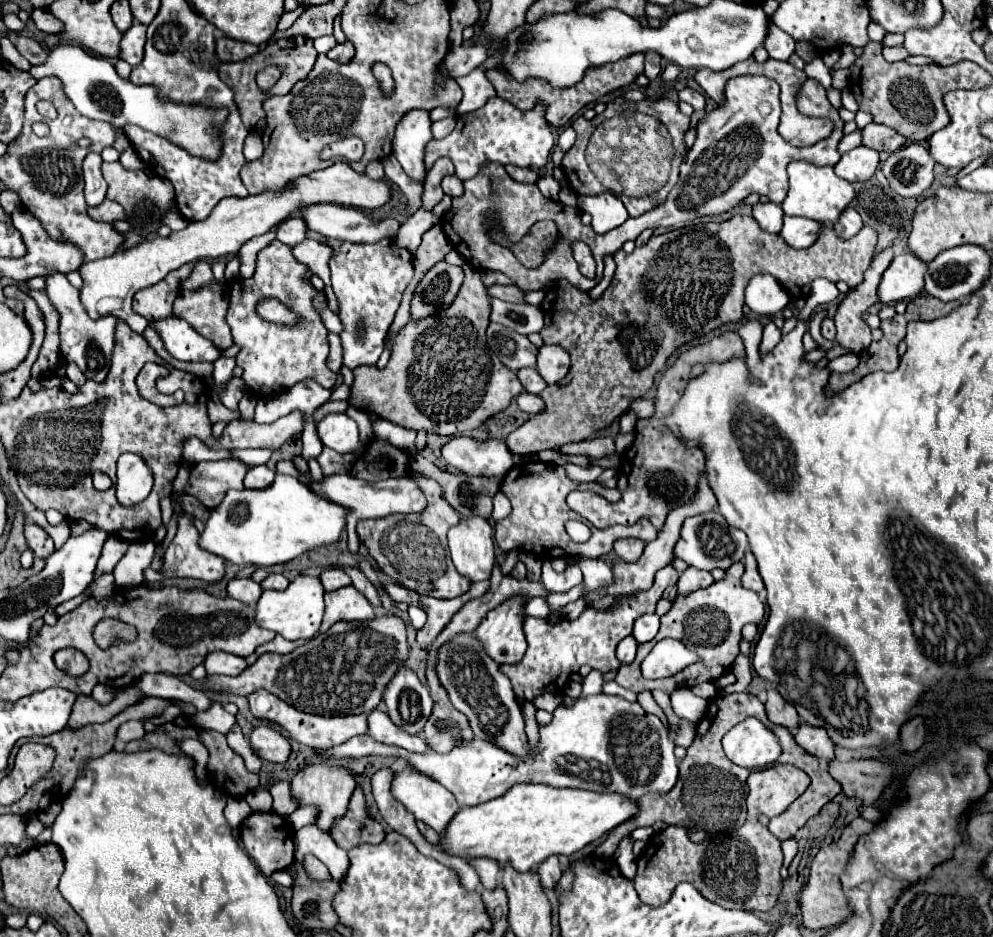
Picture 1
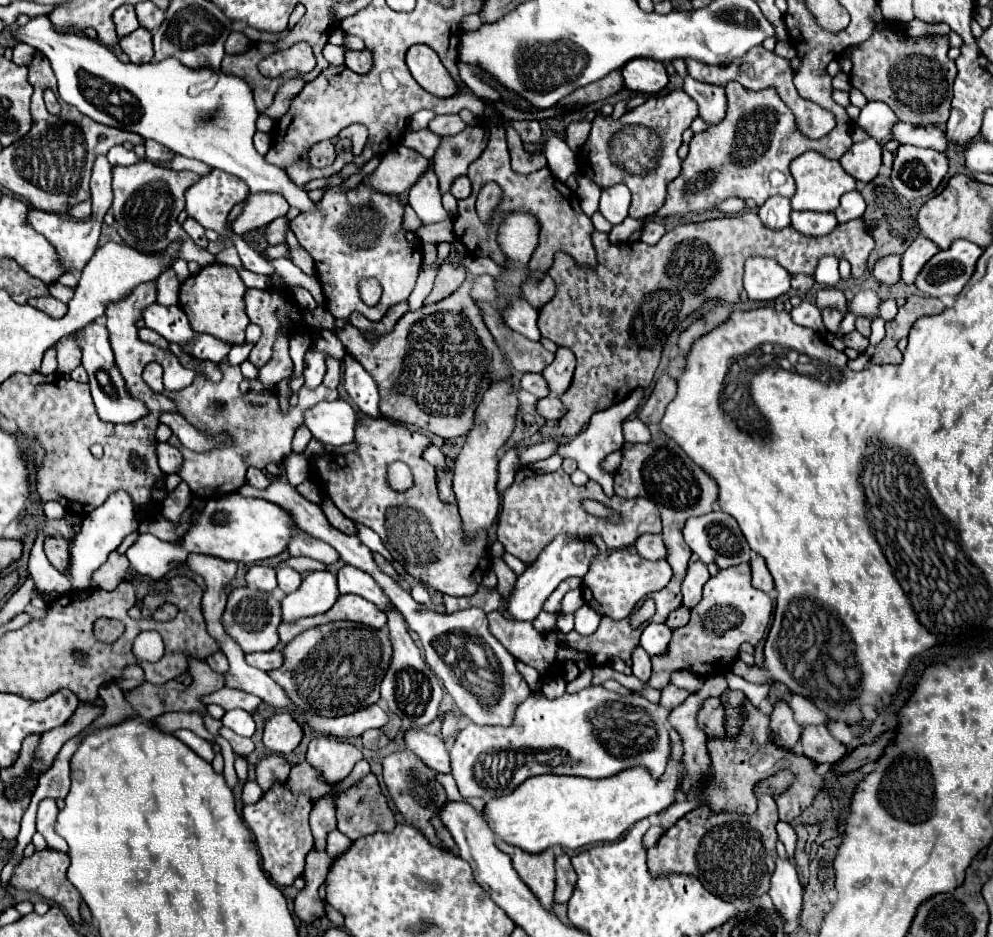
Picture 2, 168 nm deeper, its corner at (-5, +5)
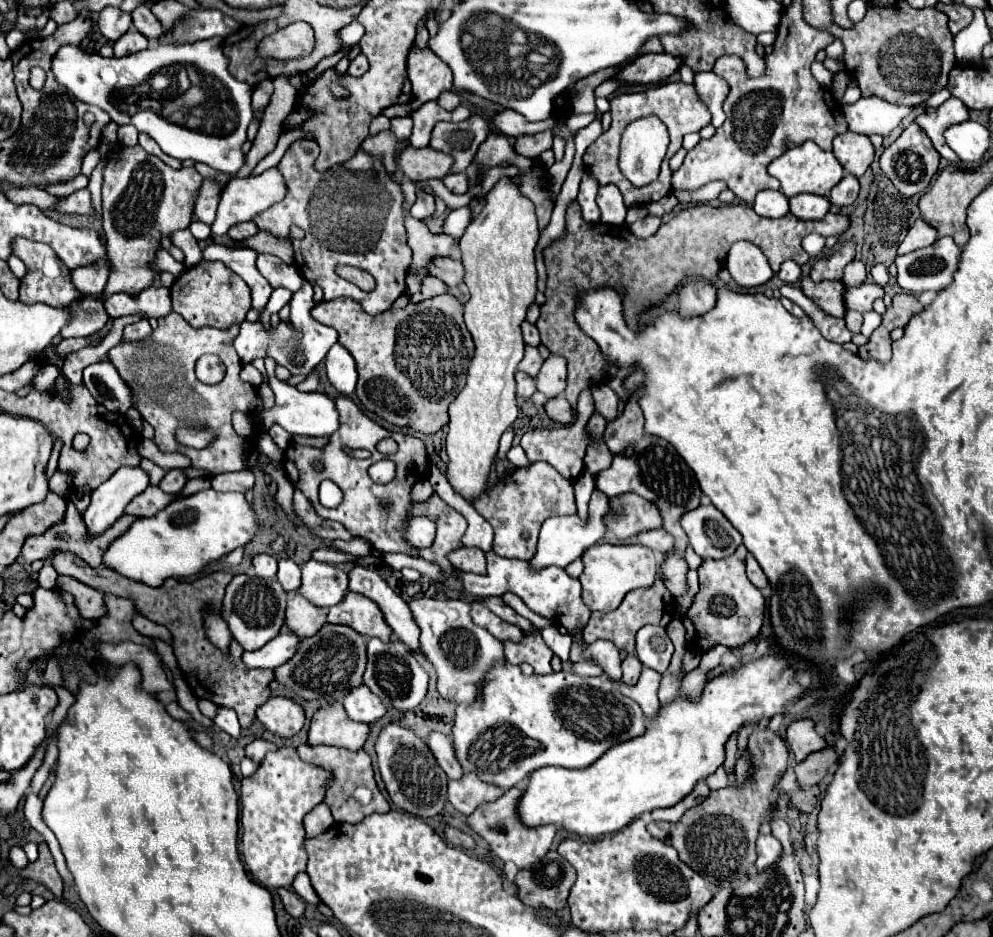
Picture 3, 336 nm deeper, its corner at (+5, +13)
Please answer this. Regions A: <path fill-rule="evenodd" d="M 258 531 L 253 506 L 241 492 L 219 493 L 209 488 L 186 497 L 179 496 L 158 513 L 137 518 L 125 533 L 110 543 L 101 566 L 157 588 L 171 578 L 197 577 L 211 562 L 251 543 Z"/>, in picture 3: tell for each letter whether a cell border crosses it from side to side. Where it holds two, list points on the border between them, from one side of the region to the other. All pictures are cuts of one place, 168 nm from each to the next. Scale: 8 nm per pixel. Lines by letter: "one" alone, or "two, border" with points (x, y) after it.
A: one

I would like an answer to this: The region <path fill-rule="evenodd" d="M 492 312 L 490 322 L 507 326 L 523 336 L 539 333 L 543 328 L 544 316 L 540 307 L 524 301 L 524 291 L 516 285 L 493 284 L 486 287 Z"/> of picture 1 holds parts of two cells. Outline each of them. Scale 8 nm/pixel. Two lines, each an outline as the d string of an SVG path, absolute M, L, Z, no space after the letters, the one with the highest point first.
M493 284L486 287L487 295L492 298L498 298L505 302L521 303L524 301L524 291L516 285L504 286Z
M492 298L490 322L507 326L510 330L515 330L523 336L539 333L543 328L544 316L540 307L521 303L512 303Z

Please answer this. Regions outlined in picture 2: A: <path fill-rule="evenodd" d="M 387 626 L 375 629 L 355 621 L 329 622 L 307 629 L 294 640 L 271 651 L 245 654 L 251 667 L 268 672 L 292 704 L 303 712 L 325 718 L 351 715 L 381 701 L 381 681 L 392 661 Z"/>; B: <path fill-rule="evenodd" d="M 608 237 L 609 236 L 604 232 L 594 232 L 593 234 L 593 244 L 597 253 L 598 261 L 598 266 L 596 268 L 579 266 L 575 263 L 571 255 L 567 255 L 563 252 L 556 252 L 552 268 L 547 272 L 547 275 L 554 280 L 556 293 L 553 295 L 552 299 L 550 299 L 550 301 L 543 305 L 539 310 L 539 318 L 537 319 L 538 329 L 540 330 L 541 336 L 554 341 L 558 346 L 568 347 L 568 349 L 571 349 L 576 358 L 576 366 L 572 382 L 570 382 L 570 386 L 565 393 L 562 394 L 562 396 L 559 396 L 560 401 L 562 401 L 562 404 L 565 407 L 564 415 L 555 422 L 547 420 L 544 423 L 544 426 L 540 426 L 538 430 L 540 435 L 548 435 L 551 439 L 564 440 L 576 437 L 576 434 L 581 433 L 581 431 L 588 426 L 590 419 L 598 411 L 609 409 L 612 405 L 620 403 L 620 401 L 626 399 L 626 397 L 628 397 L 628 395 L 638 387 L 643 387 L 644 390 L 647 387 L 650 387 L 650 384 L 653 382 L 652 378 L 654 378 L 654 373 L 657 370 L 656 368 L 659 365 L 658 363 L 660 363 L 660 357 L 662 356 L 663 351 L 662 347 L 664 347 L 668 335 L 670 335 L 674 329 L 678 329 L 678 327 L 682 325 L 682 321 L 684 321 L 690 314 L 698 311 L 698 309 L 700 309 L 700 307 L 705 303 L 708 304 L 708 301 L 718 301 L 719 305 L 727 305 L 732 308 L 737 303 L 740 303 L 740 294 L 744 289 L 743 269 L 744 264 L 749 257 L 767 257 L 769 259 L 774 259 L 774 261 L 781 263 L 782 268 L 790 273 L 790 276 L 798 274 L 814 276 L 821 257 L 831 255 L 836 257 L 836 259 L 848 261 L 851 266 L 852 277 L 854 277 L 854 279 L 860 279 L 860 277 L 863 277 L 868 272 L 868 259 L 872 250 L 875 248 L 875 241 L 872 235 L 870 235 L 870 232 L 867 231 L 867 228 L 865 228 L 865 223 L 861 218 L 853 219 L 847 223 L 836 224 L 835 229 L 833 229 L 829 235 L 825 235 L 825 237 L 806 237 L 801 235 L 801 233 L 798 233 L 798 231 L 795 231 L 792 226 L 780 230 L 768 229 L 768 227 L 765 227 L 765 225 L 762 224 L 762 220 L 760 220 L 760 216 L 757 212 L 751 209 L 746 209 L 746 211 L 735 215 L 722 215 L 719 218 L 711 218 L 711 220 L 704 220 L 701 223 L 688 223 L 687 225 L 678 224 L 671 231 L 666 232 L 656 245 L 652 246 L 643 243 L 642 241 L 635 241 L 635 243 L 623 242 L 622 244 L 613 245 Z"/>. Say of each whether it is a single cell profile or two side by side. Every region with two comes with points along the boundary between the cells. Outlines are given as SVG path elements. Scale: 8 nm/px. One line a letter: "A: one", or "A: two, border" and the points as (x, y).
A: two, border (281, 647), (281, 664), (268, 672)
B: one

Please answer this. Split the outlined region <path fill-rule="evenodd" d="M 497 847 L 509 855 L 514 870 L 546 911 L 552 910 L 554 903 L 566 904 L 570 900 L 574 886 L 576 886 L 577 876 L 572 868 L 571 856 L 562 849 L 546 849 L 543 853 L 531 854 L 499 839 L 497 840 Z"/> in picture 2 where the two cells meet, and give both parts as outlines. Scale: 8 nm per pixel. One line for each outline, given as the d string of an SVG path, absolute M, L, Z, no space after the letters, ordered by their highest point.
M499 839L497 847L509 855L514 870L546 911L552 910L555 903L556 874L554 863L556 849L546 849L543 853L531 854Z
M556 849L554 866L556 874L554 902L566 904L570 900L577 881L576 873L571 864L571 856L562 849Z

